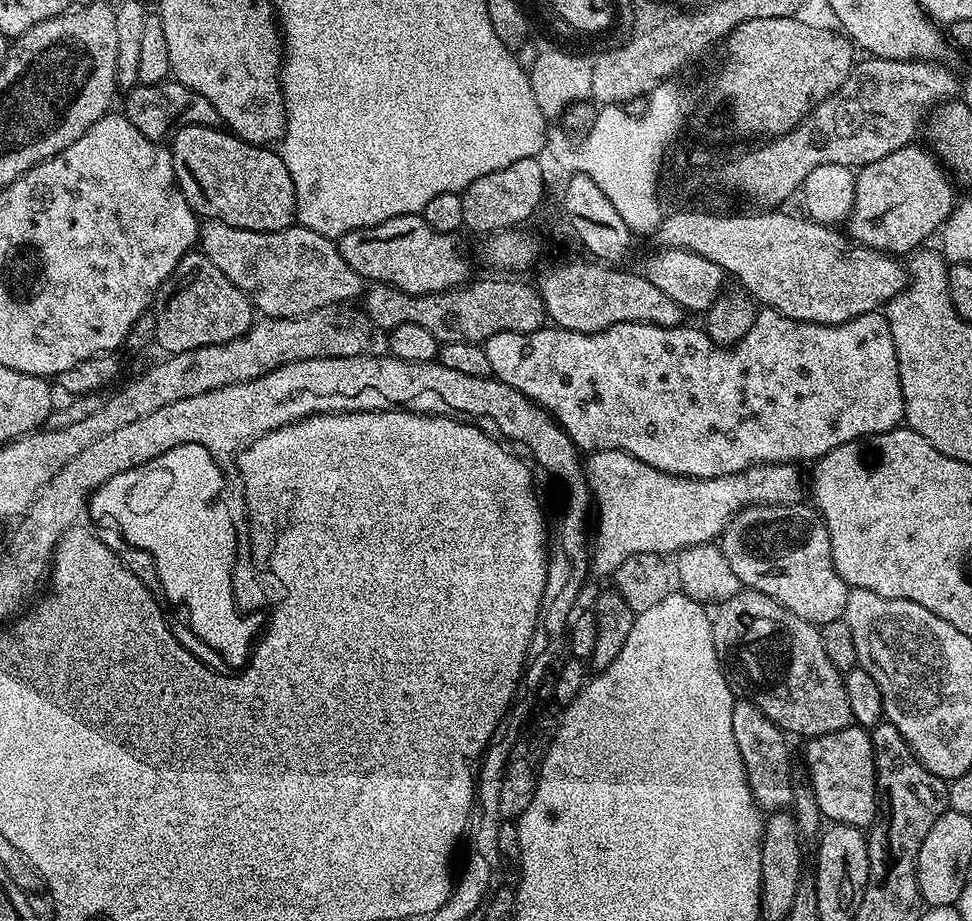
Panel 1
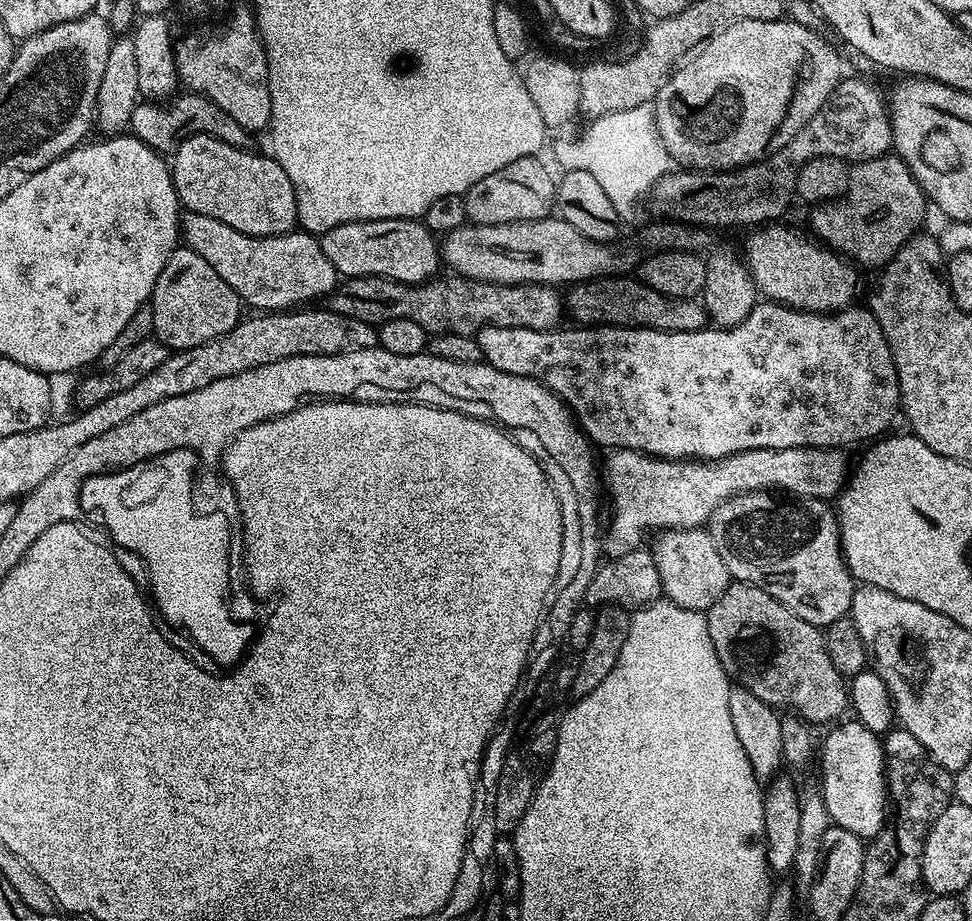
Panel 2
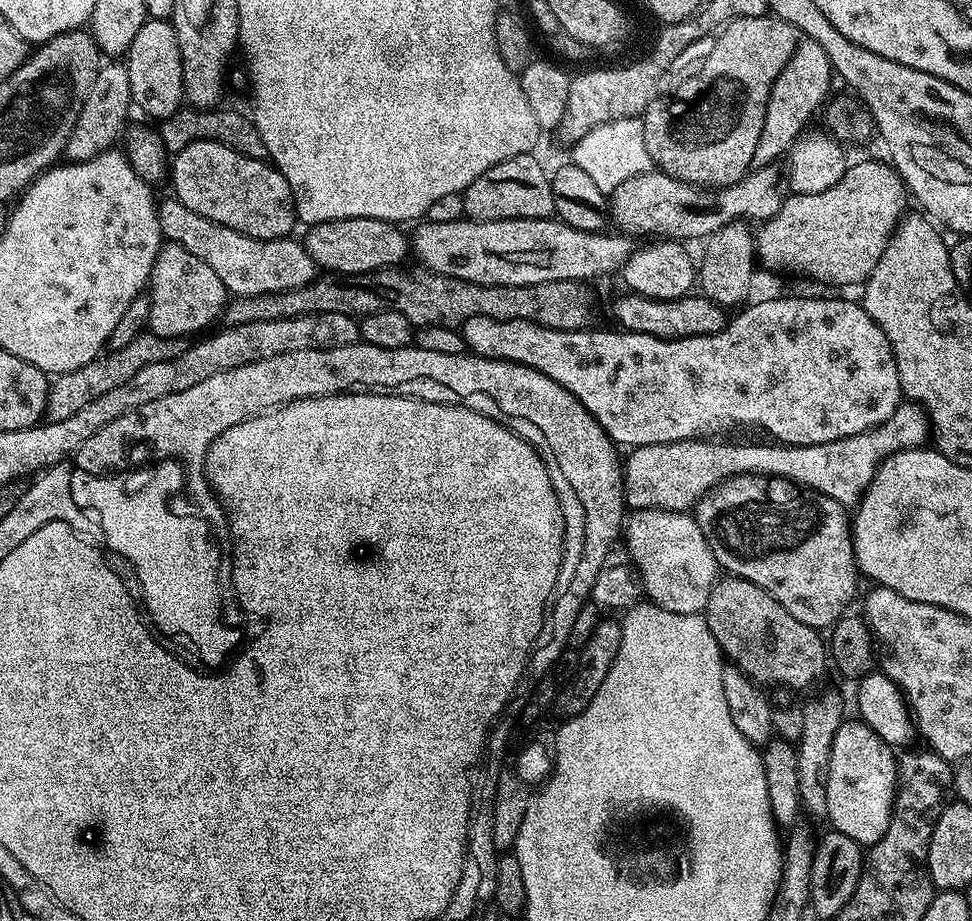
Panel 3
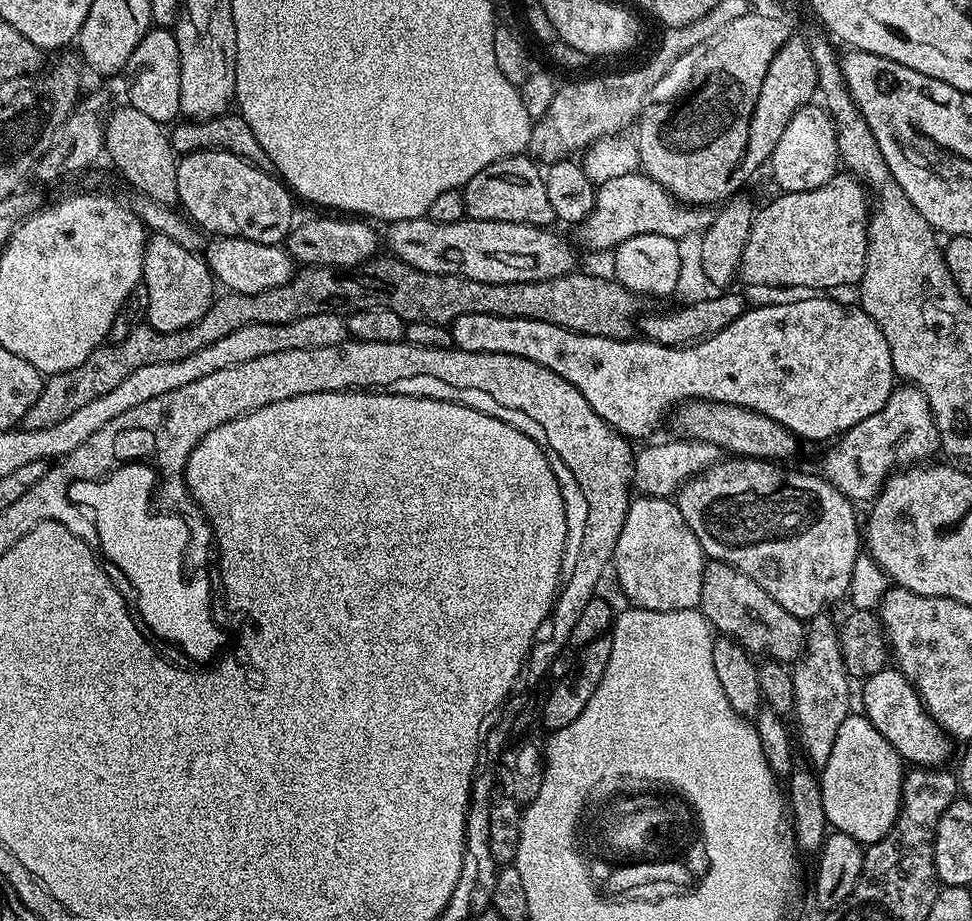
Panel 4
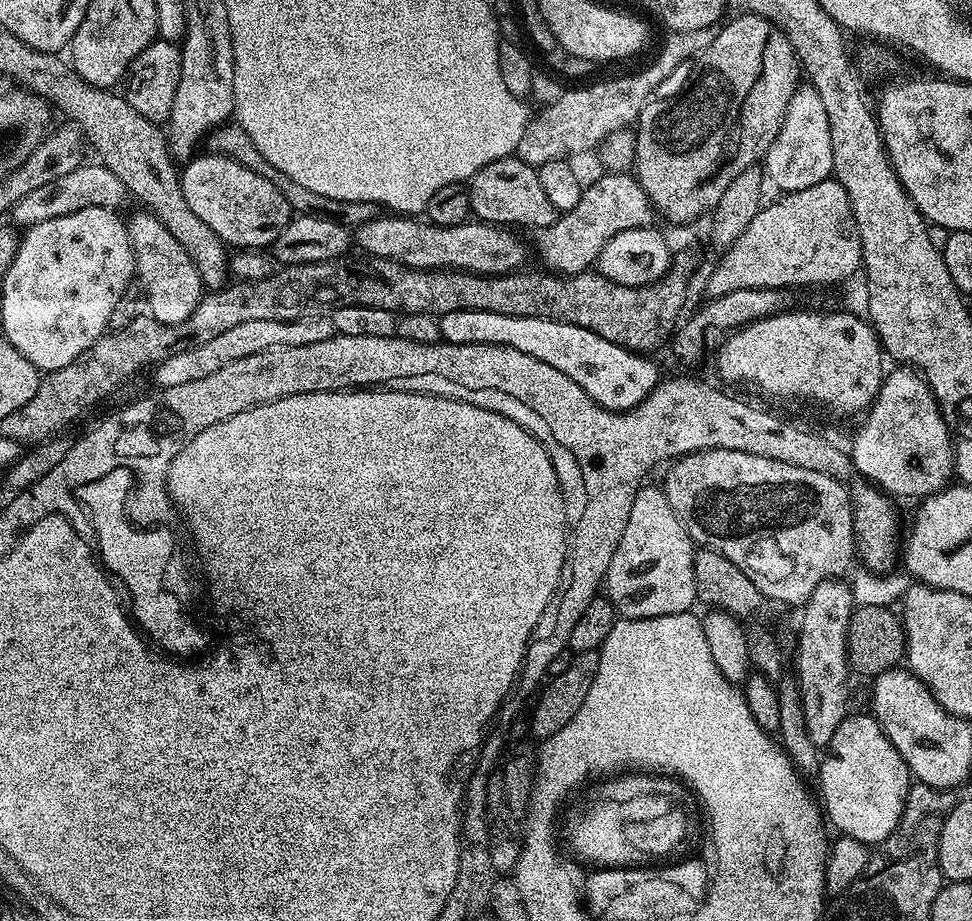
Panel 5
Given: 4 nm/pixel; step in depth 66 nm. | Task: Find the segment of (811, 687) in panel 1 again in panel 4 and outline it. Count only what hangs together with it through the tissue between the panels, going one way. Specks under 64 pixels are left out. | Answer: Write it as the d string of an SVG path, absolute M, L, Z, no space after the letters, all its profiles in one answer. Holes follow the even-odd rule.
M709 559L704 565L702 598L698 605L708 623L721 637L734 640L745 652L765 661L779 661L788 666L803 657L806 647L806 624L790 614L754 578L742 574L734 566L721 560Z

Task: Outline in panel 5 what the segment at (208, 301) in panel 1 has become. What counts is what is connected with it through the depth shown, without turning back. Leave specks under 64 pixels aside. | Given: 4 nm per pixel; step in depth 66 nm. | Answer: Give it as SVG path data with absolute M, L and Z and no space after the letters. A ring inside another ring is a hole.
M139 210L132 217L127 217L128 237L130 246L134 254L136 263L135 279L140 280L144 287L144 296L148 299L147 311L158 322L163 324L181 324L194 314L194 310L199 306L200 299L206 294L206 289L202 278L198 278L198 270L182 250L178 238L166 230L166 226L160 219L153 216L147 210Z

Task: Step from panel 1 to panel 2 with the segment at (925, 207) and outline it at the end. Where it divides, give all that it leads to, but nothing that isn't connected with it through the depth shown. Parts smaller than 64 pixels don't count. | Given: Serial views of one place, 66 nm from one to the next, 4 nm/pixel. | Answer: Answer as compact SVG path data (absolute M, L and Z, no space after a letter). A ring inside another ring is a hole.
M885 154L873 160L862 160L851 165L846 191L839 198L821 203L812 212L812 228L817 241L823 242L833 252L868 268L879 269L888 263L907 240L921 231L926 197L914 174L901 156Z

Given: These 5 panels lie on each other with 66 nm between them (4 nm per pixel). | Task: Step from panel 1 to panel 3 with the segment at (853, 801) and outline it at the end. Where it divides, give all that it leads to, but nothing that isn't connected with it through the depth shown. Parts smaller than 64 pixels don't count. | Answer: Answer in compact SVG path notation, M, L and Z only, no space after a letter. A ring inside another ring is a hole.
M859 718L845 719L834 734L834 746L830 746L830 774L826 778L827 823L835 831L846 834L854 843L871 846L886 834L892 817L892 801L896 798L896 762L898 756L893 745L887 744L870 726Z

